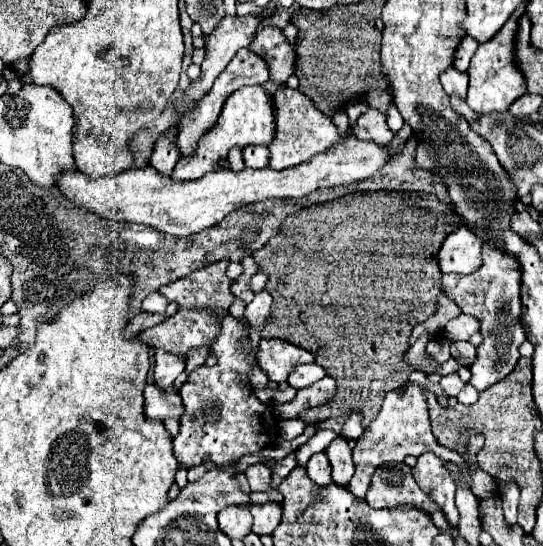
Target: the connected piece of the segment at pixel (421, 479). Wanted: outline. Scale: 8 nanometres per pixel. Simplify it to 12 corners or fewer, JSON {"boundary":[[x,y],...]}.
{"boundary":[[434,453],[420,455],[412,475],[458,529],[456,485]]}

